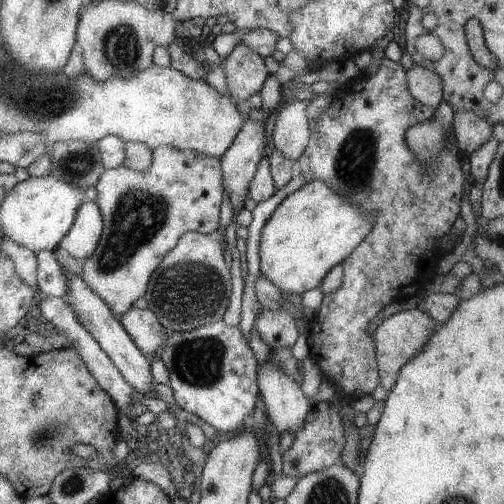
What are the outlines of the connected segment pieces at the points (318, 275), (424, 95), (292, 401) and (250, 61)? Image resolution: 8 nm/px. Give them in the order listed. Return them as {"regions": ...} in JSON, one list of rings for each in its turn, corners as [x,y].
{"regions":[[[[307,181],[279,202],[260,229],[258,272],[281,293],[301,295],[305,290],[318,286],[330,268],[349,256],[370,231],[373,219],[374,214],[361,213],[323,181]]],[[[412,64],[406,71],[406,85],[411,96],[429,108],[436,109],[442,101],[442,82],[436,72]]],[[[271,352],[256,371],[259,398],[265,406],[267,420],[278,434],[291,432],[296,436],[303,428],[311,402],[297,382],[289,379],[280,367],[271,366],[270,355]]],[[[237,43],[222,64],[227,91],[236,101],[258,93],[268,75],[263,58],[245,43]]]]}

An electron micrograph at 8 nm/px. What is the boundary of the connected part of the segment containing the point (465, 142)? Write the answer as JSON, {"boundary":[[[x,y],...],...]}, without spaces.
{"boundary":[[[471,111],[453,114],[452,132],[462,156],[469,156],[492,136],[492,126]]]}

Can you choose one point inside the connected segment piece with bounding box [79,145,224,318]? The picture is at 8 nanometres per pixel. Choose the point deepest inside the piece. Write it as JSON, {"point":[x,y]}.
{"point":[143,213]}

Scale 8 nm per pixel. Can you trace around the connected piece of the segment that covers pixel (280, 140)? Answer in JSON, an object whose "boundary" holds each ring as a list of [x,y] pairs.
{"boundary":[[[293,99],[276,110],[271,140],[275,150],[291,162],[301,156],[309,140],[308,119],[305,117],[307,102]]]}

